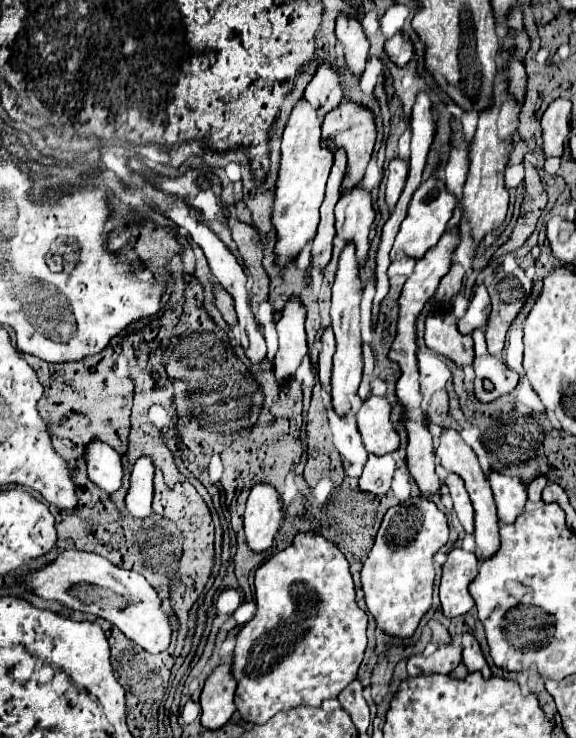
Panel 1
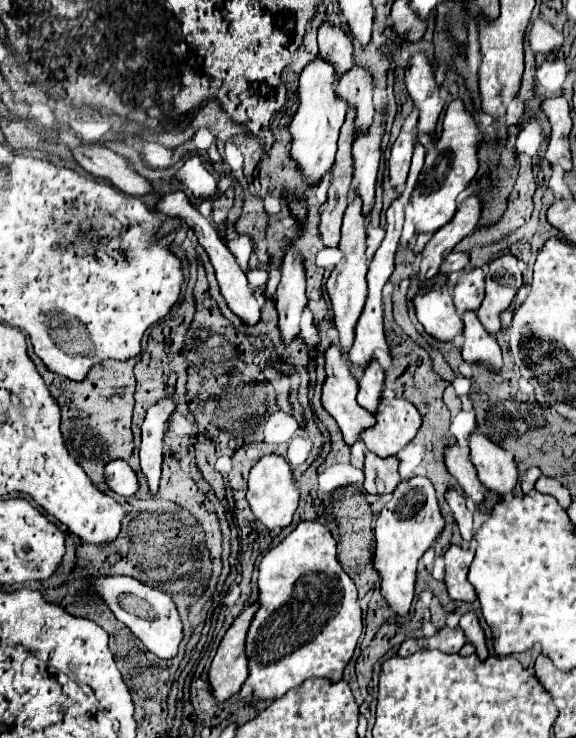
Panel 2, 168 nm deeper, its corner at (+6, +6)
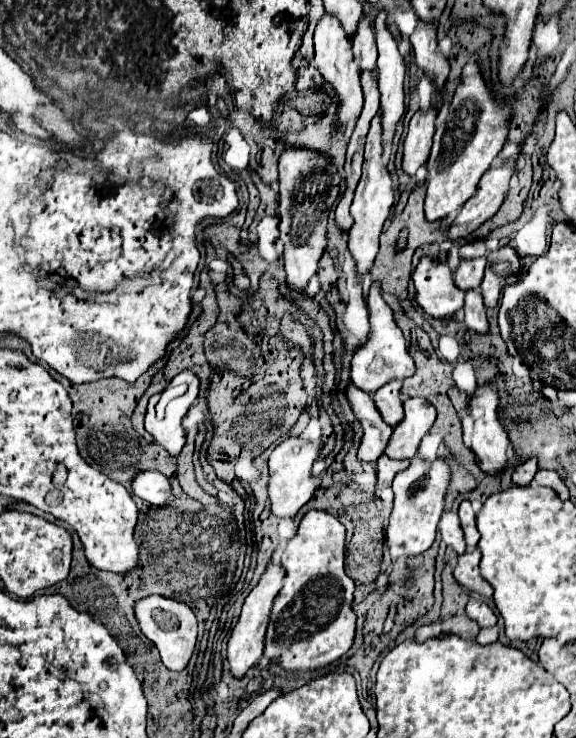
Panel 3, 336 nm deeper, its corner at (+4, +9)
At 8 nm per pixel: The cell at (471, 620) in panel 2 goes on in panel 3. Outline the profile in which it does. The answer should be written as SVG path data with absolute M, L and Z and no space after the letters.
M470 599L470 603L466 605L466 615L470 619L474 619L480 627L494 627L496 625L496 615L480 599Z

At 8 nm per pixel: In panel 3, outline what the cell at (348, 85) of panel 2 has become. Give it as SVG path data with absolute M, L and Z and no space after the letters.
M366 19L358 23L358 31L352 39L352 47L354 47L354 63L358 71L360 73L376 71L376 57L378 57L376 39L374 39L374 29Z

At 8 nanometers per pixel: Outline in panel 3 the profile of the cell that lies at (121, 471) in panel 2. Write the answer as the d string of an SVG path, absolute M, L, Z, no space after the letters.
M140 471L132 479L132 493L150 505L164 505L170 497L170 483L158 471Z

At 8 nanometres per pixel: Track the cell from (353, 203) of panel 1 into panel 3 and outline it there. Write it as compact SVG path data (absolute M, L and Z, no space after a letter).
M380 13L376 19L376 41L378 41L378 93L380 93L380 123L382 123L382 145L394 137L396 125L404 113L404 75L406 67L398 53L396 41L384 25L386 15Z

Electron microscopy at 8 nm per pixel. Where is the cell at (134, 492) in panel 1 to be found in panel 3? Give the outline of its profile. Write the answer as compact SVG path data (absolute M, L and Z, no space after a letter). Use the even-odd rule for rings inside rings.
M182 371L180 375L176 375L170 381L170 387L164 393L150 397L148 413L146 413L146 431L152 435L156 445L166 449L166 453L170 457L178 455L180 449L184 447L184 429L180 423L182 423L182 417L186 415L186 411L190 409L190 405L194 403L194 399L198 397L198 389L200 389L198 377L190 371ZM172 385L178 385L178 387L172 387Z

